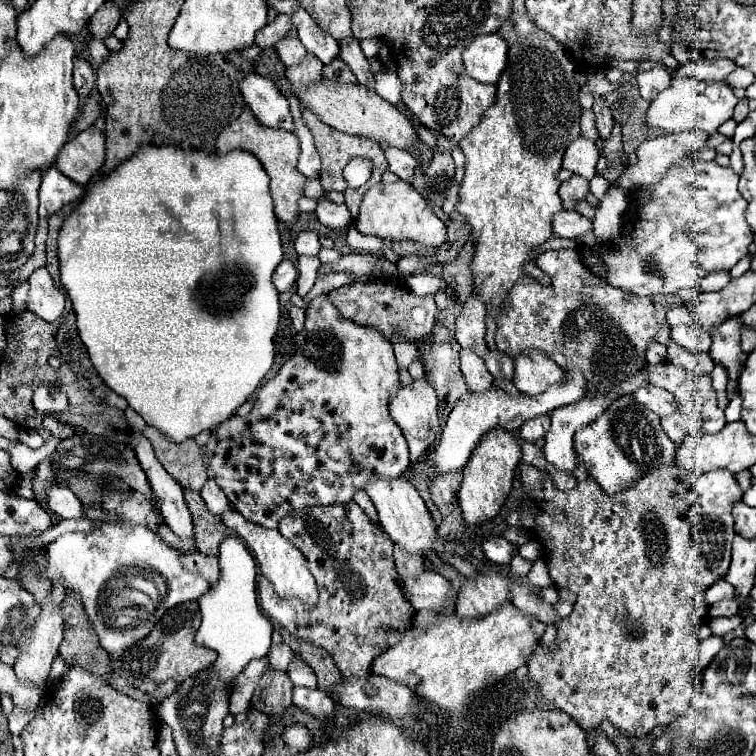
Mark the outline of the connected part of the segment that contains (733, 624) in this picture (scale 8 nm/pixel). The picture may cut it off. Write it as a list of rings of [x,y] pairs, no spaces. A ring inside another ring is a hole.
[[[737,613],[737,615],[725,617],[725,619],[711,619],[709,625],[711,625],[711,631],[713,631],[715,635],[727,635],[727,633],[731,633],[733,629],[737,629],[743,621],[745,621],[743,613]]]

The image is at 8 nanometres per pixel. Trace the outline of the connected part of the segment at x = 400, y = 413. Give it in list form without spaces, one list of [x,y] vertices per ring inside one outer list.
[[[419,379],[413,381],[409,385],[403,385],[389,401],[389,413],[391,419],[401,427],[407,443],[409,443],[409,451],[411,451],[411,461],[415,463],[435,441],[437,437],[437,395],[435,389],[427,383],[427,379]]]

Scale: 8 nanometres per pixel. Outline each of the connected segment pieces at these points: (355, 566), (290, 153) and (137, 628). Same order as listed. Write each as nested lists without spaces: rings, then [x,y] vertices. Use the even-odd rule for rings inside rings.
[[[355,501],[345,505],[315,505],[297,509],[279,525],[281,535],[305,555],[317,581],[319,603],[317,607],[307,609],[299,597],[279,597],[273,589],[273,583],[261,573],[258,596],[264,613],[297,639],[323,647],[333,657],[343,677],[369,677],[373,659],[401,641],[405,631],[413,627],[411,621],[415,609],[405,599],[395,577],[393,541],[389,541],[377,523],[369,521]]]
[[[249,107],[243,109],[243,113],[239,115],[237,121],[233,121],[227,129],[223,129],[217,137],[217,153],[225,155],[229,151],[235,149],[243,149],[253,153],[263,169],[267,171],[269,179],[271,179],[271,197],[275,203],[275,215],[281,223],[285,225],[293,225],[299,219],[299,205],[297,201],[303,197],[303,185],[305,185],[305,177],[297,171],[297,159],[299,159],[299,139],[291,133],[291,131],[283,131],[283,129],[271,129],[261,125]]]
[[[109,493],[103,501],[103,509],[109,517],[103,519],[103,525],[97,529],[89,533],[65,533],[45,545],[45,577],[79,595],[101,647],[107,653],[121,657],[121,651],[141,641],[169,607],[189,599],[199,599],[209,589],[209,583],[201,575],[183,569],[179,553],[157,533],[161,517],[151,509],[151,503],[143,495]],[[129,589],[151,591],[151,599],[115,597],[125,595]]]

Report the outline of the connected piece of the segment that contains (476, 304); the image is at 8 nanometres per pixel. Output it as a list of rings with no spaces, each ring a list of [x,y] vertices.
[[[471,295],[467,299],[463,311],[457,317],[457,341],[459,341],[459,345],[481,355],[481,359],[485,359],[485,353],[487,353],[485,313],[487,313],[485,303],[477,295]]]

